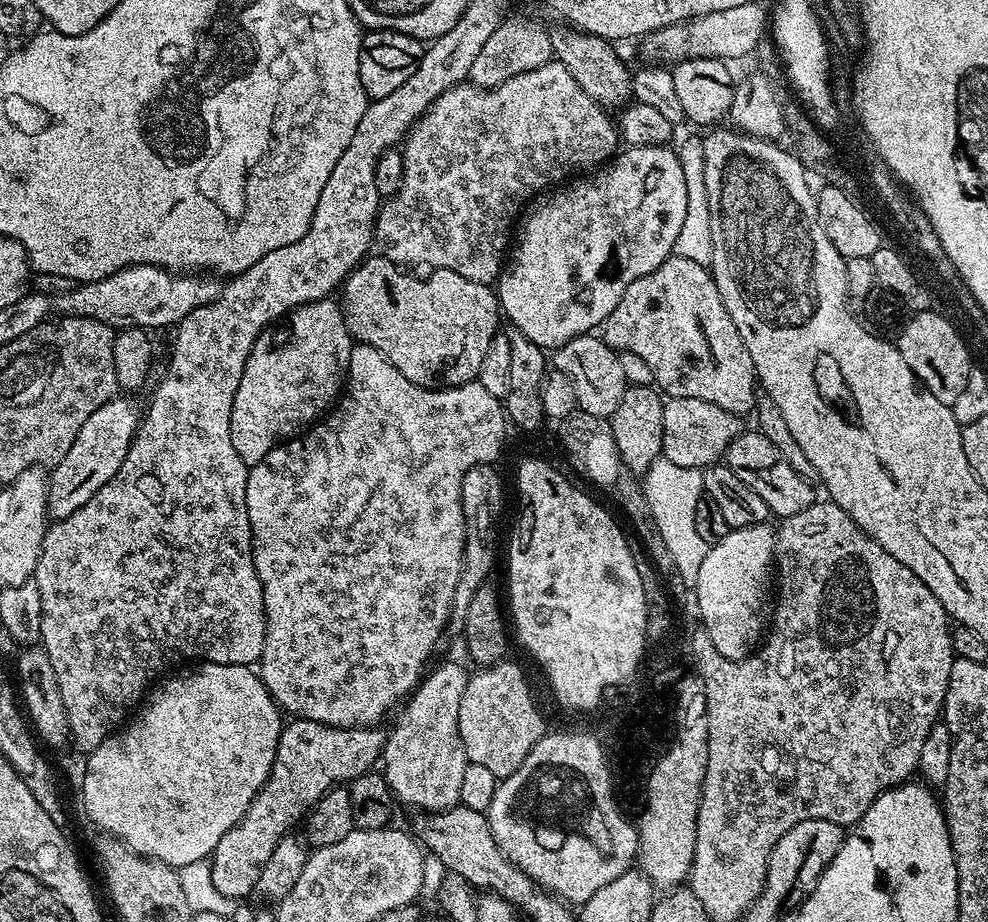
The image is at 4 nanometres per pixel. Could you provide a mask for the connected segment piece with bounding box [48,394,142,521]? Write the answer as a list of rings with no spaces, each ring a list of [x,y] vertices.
[[[118,394],[106,406],[98,406],[90,418],[86,418],[82,430],[78,430],[78,438],[66,450],[66,458],[62,458],[51,469],[48,476],[48,514],[53,521],[70,518],[74,510],[86,506],[114,474],[122,466],[126,454],[130,450],[136,430],[142,423],[141,409],[136,409],[135,399]]]

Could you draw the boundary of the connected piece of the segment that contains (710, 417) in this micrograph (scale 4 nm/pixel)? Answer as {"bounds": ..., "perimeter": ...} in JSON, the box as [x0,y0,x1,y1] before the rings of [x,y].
{"bounds":[662,396,741,469],"perimeter":[[[673,396],[665,399],[662,410],[662,456],[674,462],[674,466],[708,469],[723,457],[728,444],[740,436],[741,417],[730,410],[722,410],[722,406],[714,406],[714,402],[702,402],[702,398],[678,398]]]}

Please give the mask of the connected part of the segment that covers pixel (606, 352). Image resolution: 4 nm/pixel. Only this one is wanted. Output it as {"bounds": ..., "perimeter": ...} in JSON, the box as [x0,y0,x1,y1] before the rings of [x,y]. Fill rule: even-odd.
{"bounds":[550,334,630,417],"perimeter":[[[596,334],[576,336],[573,340],[566,341],[551,353],[550,364],[555,371],[570,378],[577,409],[586,414],[612,417],[614,410],[618,410],[618,402],[622,402],[622,394],[630,386],[616,349]]]}

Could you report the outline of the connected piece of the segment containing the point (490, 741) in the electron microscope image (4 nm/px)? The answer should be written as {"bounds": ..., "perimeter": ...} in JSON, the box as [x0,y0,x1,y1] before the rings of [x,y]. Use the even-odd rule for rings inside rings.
{"bounds":[458,659,546,778],"perimeter":[[[511,659],[501,660],[473,671],[458,706],[458,732],[468,763],[486,766],[498,778],[514,774],[546,734],[544,716],[532,697],[532,688],[523,670],[512,663]]]}

